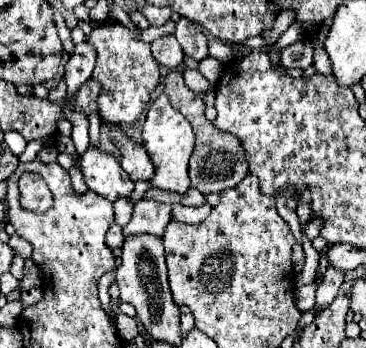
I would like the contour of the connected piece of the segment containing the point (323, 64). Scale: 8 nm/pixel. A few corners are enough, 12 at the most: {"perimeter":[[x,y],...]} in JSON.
{"perimeter":[[319,47],[313,53],[313,67],[331,75],[331,61],[327,53]]}

